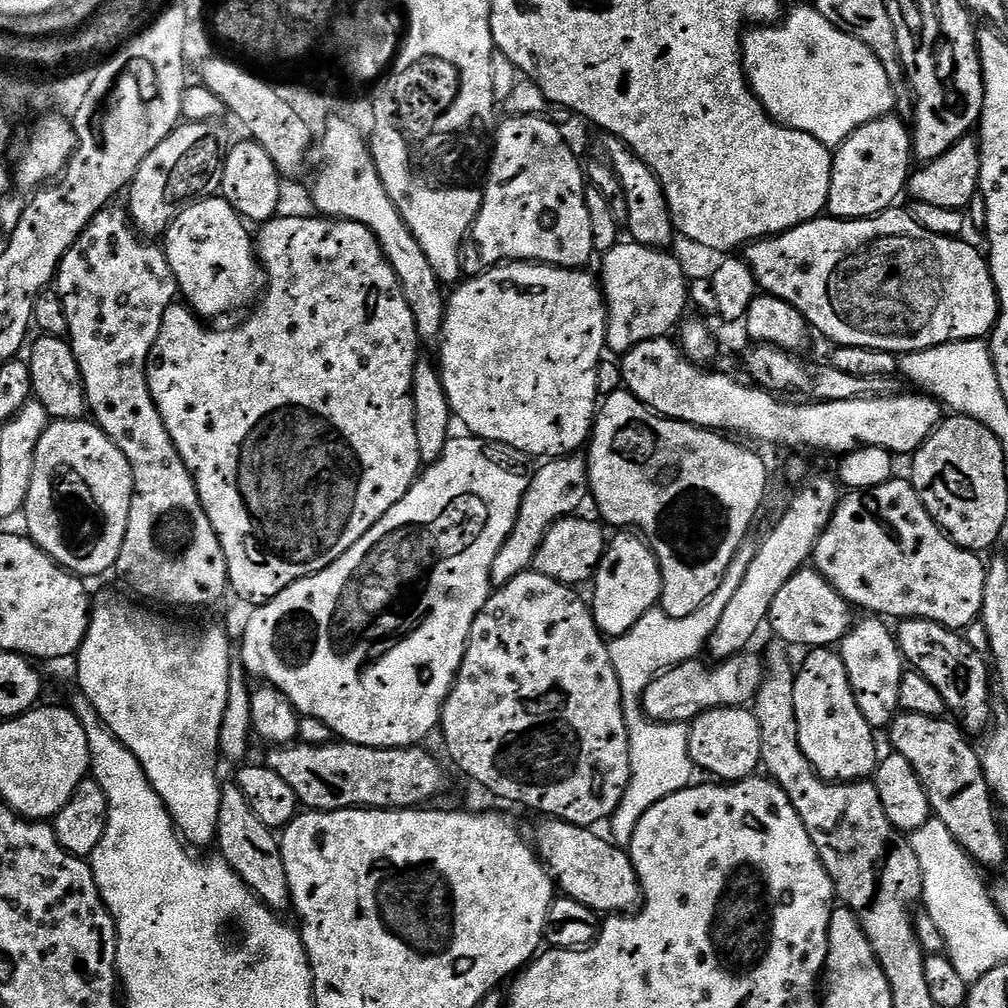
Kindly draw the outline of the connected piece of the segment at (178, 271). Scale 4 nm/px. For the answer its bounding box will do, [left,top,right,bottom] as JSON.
[162,198,262,316]

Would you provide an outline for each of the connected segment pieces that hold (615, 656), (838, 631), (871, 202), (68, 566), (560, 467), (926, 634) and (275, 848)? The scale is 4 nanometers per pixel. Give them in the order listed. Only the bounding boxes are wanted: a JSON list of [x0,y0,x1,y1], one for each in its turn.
[[608,534,761,849],[767,566,853,650],[827,114,914,220],[22,420,134,578],[492,454,590,589],[894,619,992,734],[215,782,292,914]]

